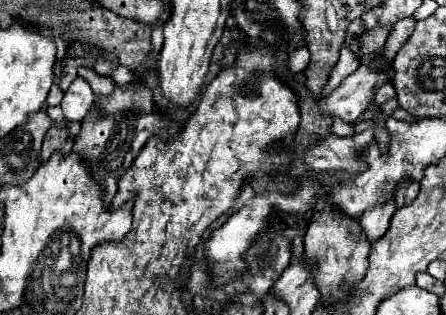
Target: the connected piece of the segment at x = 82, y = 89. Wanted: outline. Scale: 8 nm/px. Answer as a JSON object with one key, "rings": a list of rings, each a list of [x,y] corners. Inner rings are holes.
{"rings":[[[78,76],[70,88],[64,92],[64,100],[62,100],[62,110],[64,110],[64,116],[68,122],[72,120],[82,120],[86,116],[86,112],[90,110],[90,106],[94,104],[94,92],[90,88],[90,84]]]}

